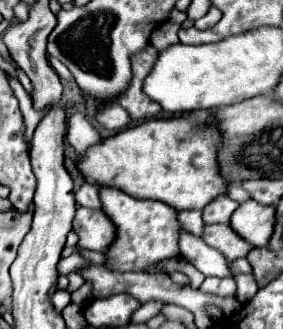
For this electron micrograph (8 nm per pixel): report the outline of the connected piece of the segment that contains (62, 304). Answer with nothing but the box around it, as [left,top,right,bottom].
[51,290,71,312]

